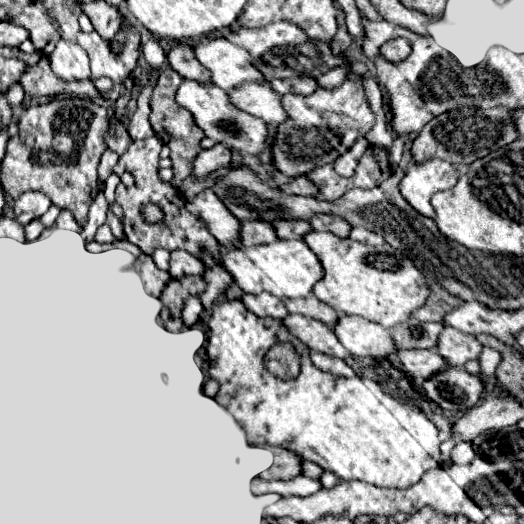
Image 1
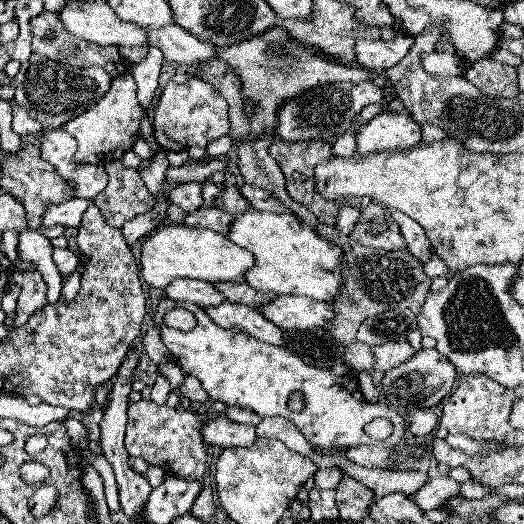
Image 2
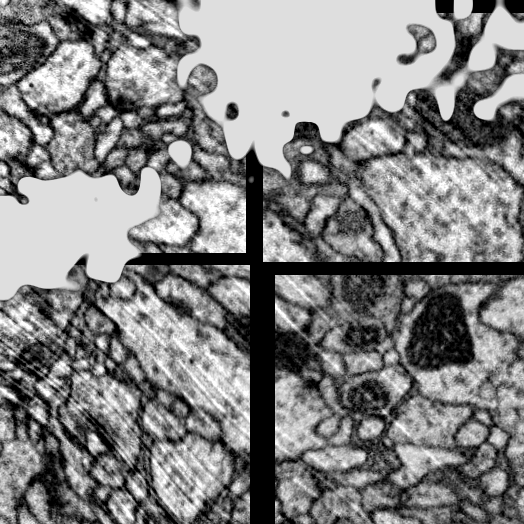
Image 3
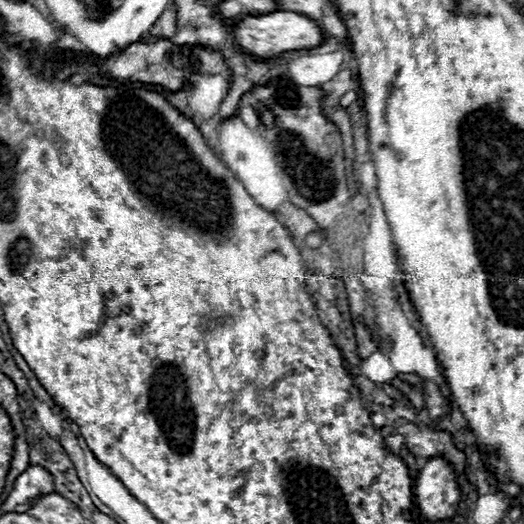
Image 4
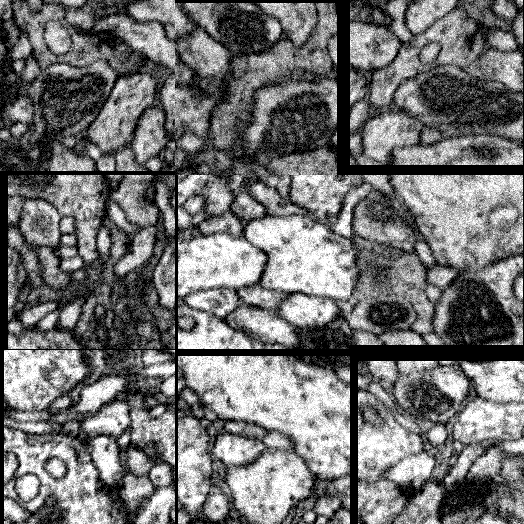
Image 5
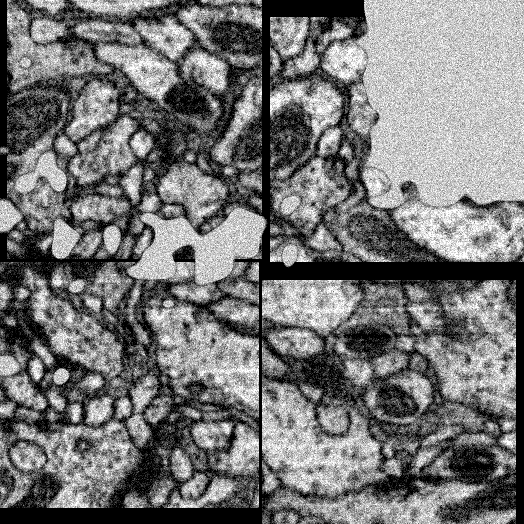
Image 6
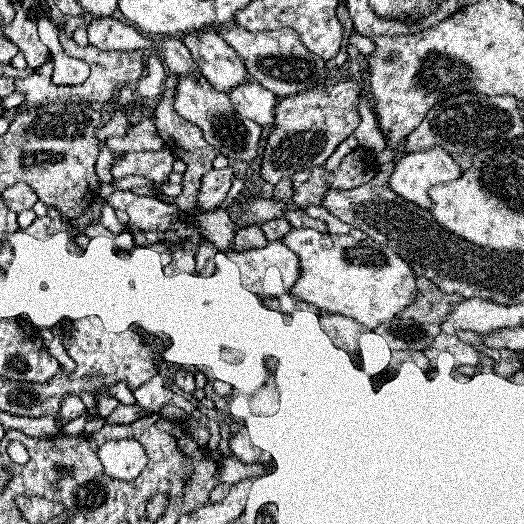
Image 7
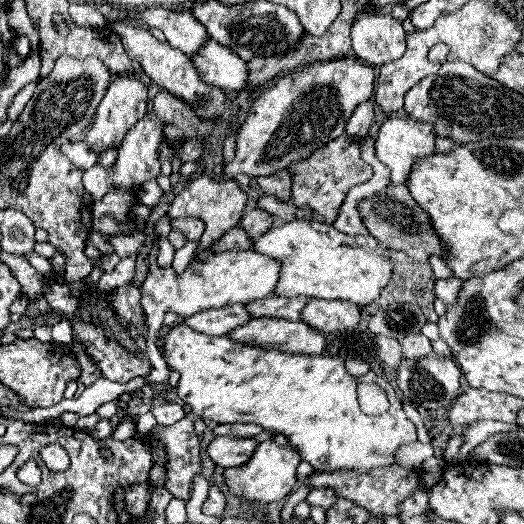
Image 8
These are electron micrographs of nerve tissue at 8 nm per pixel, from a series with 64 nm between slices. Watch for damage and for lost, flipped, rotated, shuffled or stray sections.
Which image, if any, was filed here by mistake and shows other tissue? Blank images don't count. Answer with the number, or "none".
4

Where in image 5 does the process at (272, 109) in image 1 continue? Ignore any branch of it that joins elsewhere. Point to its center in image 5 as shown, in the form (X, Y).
(208, 58)

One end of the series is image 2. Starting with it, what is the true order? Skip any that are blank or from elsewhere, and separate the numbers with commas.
2, 3, 5, 8, 6, 7, 1

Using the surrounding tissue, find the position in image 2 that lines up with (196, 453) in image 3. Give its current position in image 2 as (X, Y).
(270, 456)

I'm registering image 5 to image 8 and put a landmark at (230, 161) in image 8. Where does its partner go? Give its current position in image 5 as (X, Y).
(217, 152)

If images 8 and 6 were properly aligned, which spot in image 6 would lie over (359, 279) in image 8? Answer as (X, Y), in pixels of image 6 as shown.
(317, 304)

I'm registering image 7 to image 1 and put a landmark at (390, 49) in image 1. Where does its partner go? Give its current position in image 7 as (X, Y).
(385, 55)

